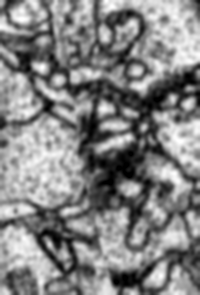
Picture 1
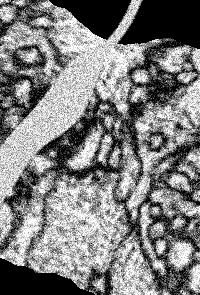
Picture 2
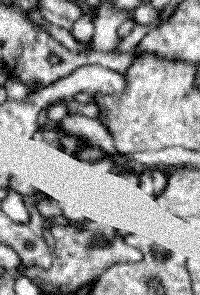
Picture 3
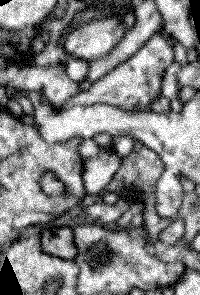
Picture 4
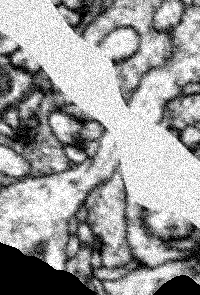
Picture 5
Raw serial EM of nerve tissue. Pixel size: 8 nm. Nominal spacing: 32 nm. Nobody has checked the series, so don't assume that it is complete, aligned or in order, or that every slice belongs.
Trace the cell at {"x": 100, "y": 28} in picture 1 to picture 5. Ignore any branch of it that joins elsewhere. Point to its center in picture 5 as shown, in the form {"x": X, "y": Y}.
{"x": 191, "y": 137}

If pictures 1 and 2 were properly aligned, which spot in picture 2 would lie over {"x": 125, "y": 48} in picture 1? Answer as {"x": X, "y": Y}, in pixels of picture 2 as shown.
{"x": 176, "y": 158}

